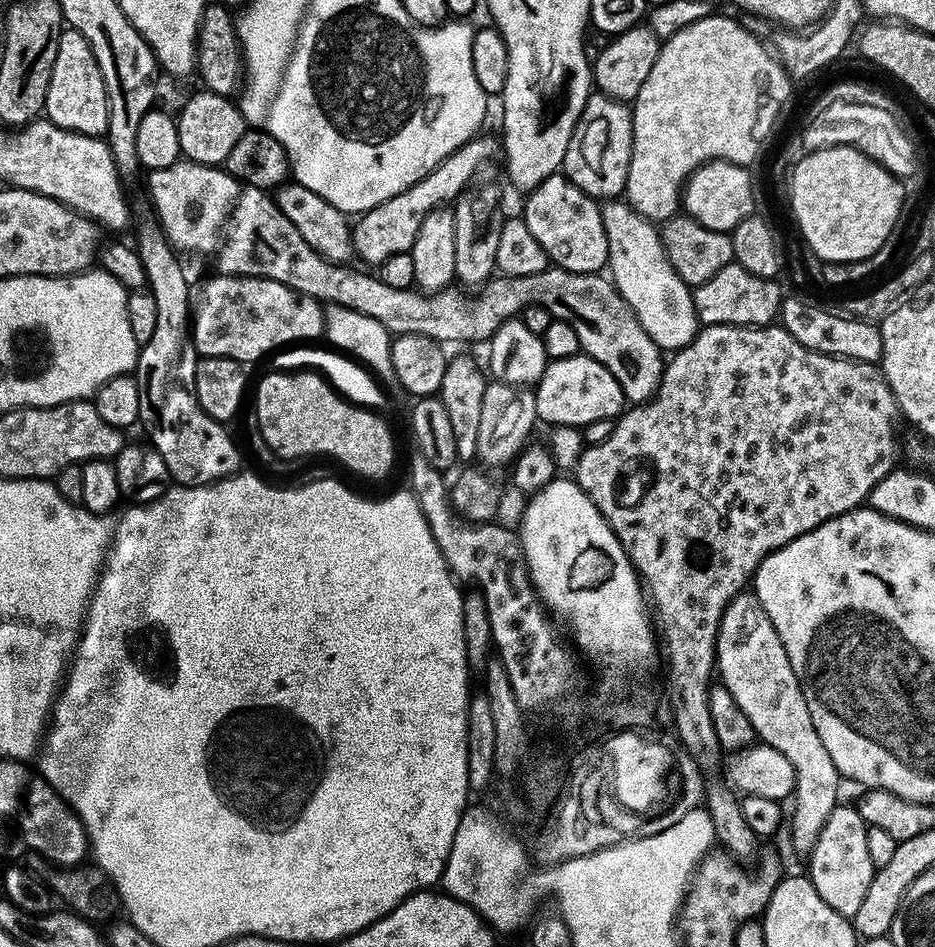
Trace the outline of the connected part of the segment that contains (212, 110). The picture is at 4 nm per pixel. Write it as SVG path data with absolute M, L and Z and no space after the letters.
M200 90L197 96L192 96L184 104L184 109L178 112L178 138L180 151L191 163L209 166L227 165L230 154L244 140L250 130L250 125L244 119L244 113L229 97L220 96L217 92Z

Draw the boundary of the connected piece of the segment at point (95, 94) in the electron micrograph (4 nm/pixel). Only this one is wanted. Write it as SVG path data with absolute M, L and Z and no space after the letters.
M64 30L60 36L57 61L50 78L46 116L62 130L77 132L80 136L104 138L108 135L108 120L112 116L110 89L102 78L94 50L90 50L90 42L71 30Z

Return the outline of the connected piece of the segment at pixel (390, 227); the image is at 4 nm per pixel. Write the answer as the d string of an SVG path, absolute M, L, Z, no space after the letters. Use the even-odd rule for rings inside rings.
M477 138L460 148L449 160L442 163L430 173L425 180L418 182L410 190L398 194L398 198L390 198L382 206L378 206L372 212L363 213L355 225L352 242L357 257L361 256L368 264L383 266L390 262L396 255L411 253L416 239L420 233L420 227L429 216L437 211L439 204L451 205L469 191L472 179L480 172L480 167L498 152L498 144L492 140Z

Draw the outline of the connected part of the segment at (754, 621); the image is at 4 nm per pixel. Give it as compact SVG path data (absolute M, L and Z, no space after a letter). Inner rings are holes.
M745 590L734 597L724 611L716 643L716 659L719 679L753 724L757 737L765 745L781 751L797 772L792 848L804 858L811 857L814 846L818 846L818 838L822 838L822 830L826 830L826 822L830 822L830 814L834 814L841 803L842 777L822 738L818 738L818 730L814 730L810 706L798 682L798 674L794 674L794 666L790 666L786 646L782 646L782 638L778 638L770 614L766 614L760 599L751 591Z

